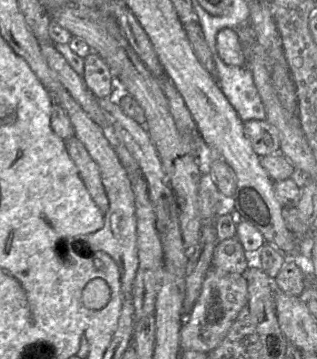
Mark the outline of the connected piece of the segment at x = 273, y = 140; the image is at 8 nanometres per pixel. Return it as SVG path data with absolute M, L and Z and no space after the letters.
M249 120L243 122L243 127L256 154L266 156L280 152L278 131L267 120Z

